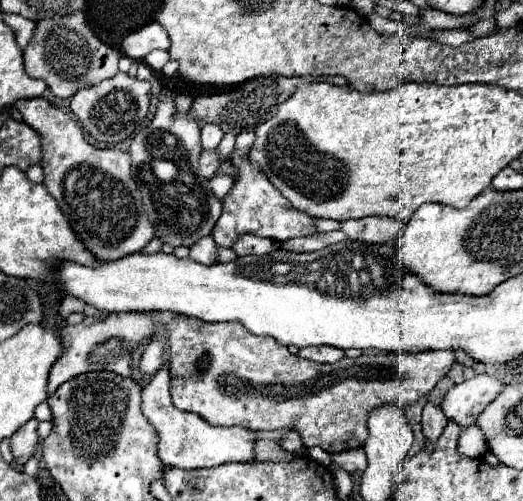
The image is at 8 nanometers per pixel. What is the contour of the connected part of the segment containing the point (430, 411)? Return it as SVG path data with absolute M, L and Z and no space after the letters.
M428 400L424 406L424 412L422 412L422 432L426 434L426 438L430 442L434 442L434 438L438 438L438 434L446 426L446 422L448 422L448 418L444 416L440 404L434 400Z

